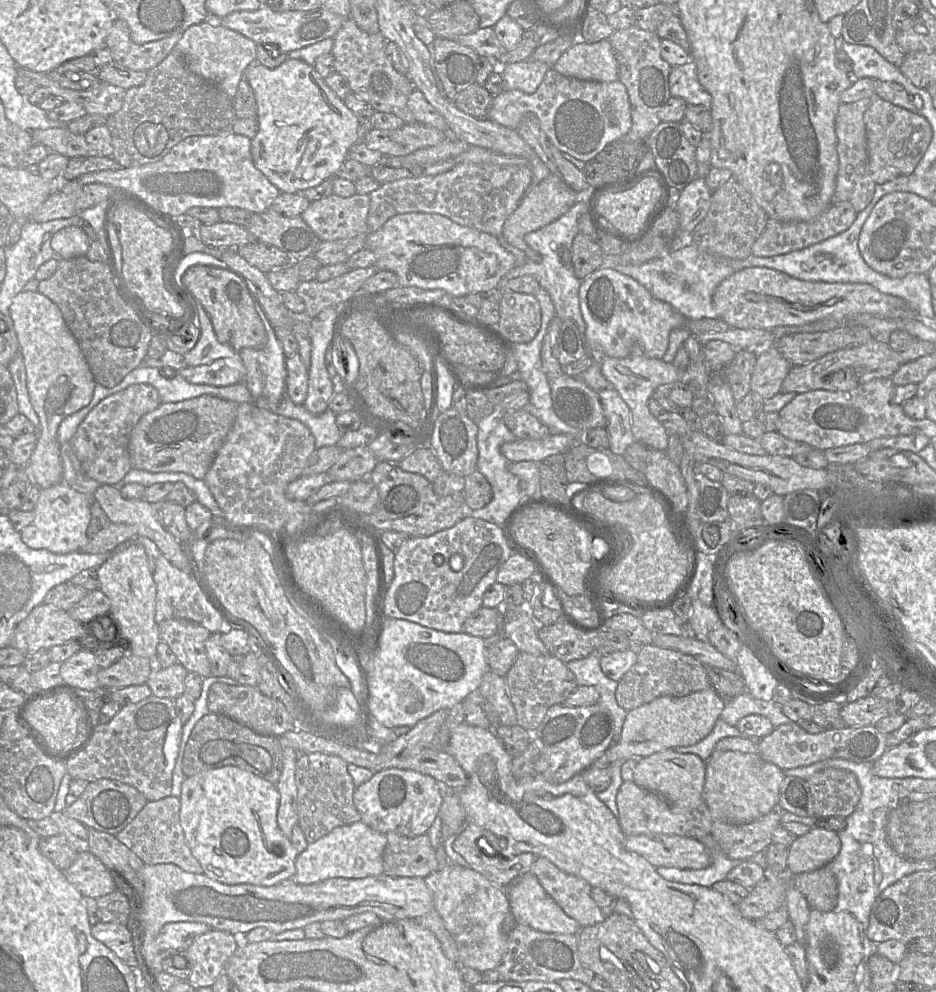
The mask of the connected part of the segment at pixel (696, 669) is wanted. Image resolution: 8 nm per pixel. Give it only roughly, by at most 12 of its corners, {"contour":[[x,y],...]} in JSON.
{"contour":[[648,644],[618,681],[630,711],[710,687],[696,658]]}

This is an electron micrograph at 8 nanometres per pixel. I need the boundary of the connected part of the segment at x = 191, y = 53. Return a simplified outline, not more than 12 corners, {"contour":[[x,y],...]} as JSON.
{"contour":[[222,25],[190,26],[174,50],[233,99],[257,44]]}

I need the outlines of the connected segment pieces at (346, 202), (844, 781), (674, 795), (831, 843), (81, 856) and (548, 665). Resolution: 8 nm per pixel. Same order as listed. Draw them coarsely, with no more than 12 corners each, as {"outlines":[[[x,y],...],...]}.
{"outlines":[[[367,194],[311,202],[301,218],[321,241],[367,232]],[[826,768],[807,779],[816,817],[852,814],[856,775]],[[667,749],[639,759],[633,782],[674,812],[703,799],[705,763]],[[816,826],[789,846],[791,875],[829,864],[838,833]],[[90,851],[63,873],[84,897],[117,889],[109,869]],[[520,651],[505,676],[531,734],[577,687],[557,657]]]}

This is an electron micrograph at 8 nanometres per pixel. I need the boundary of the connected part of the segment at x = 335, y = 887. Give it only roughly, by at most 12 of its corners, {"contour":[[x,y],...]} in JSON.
{"contour":[[145,864],[143,957],[170,922],[244,937],[372,912],[434,909],[422,877],[228,885]]}

